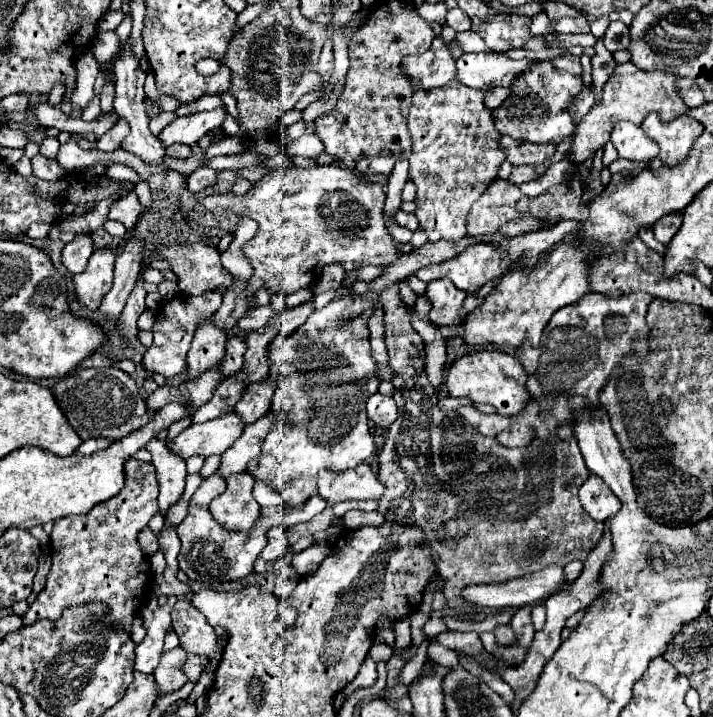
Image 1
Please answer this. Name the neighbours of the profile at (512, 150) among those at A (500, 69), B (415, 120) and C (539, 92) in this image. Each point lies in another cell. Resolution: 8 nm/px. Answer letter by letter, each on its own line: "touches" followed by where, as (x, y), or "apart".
A: apart
B: touches (502, 148)
C: touches (536, 143)

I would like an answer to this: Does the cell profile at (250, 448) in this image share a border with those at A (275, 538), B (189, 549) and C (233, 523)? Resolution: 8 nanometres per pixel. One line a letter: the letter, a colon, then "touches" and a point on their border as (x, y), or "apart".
A: apart
B: touches (219, 476)
C: touches (236, 473)

